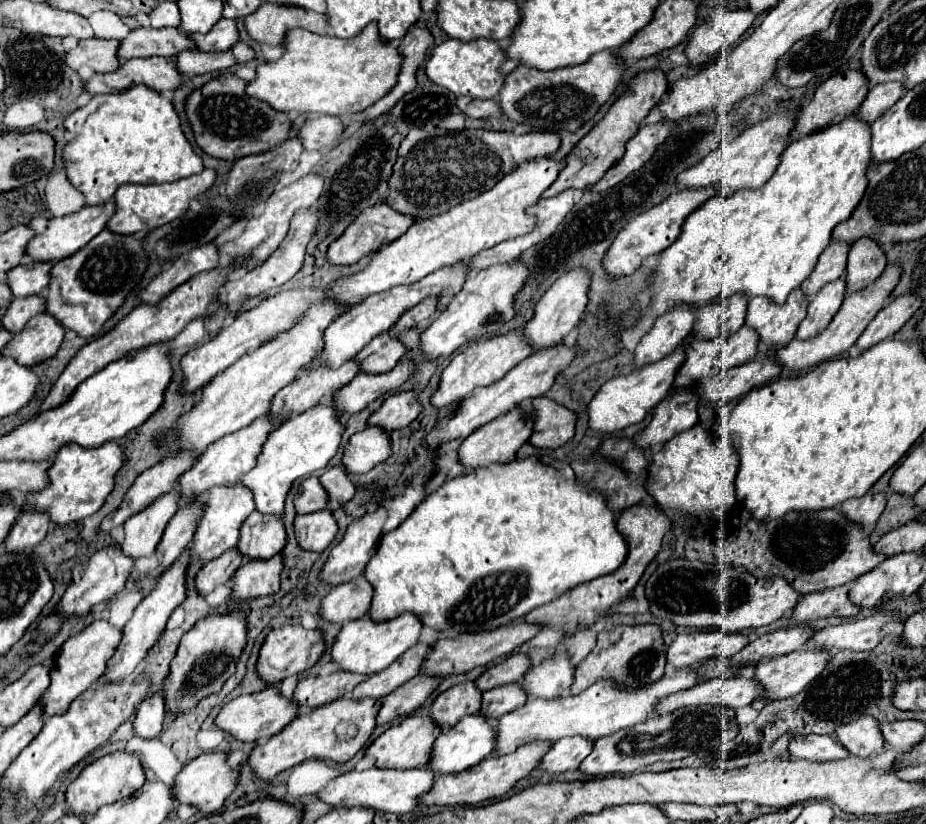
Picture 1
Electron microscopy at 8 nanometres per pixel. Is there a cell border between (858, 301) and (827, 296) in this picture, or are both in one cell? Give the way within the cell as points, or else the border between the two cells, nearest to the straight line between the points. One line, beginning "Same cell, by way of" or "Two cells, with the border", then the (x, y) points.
Two cells, with the border (795, 338), (806, 340), (818, 335), (840, 310), (847, 293)

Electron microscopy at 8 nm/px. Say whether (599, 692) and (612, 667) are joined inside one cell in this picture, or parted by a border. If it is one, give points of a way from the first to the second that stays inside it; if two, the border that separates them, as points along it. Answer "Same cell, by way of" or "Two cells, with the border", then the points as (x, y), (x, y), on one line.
Two cells, with the border (571, 694), (583, 693), (596, 681), (604, 679), (614, 680), (622, 687), (641, 688), (652, 684), (654, 681), (661, 680), (664, 676)

